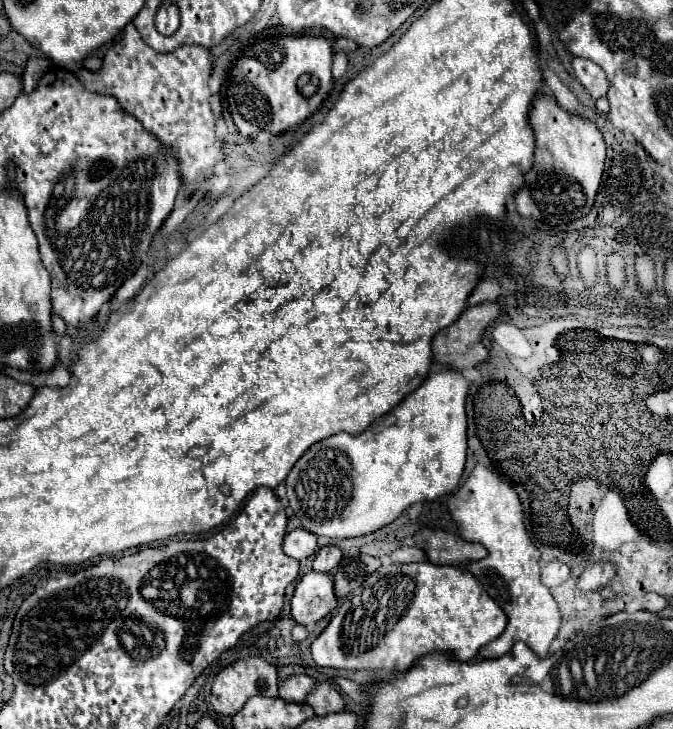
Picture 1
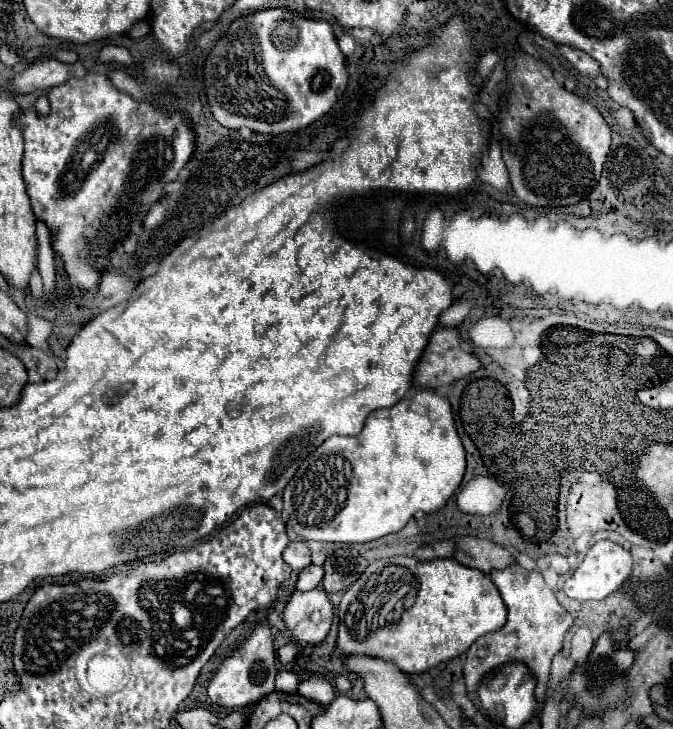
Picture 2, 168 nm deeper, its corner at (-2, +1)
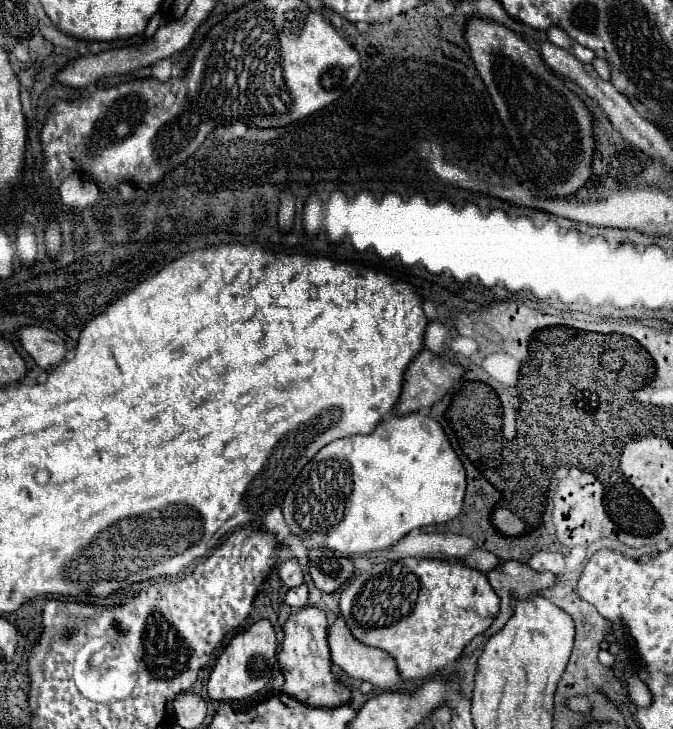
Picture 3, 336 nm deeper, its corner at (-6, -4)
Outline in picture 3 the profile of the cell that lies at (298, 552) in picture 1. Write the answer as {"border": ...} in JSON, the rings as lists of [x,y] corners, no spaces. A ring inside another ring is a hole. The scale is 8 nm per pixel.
{"border":[[[291,557],[291,559],[287,559],[285,563],[279,565],[279,577],[287,587],[297,587],[297,585],[301,585],[305,581],[301,563],[295,557]]]}

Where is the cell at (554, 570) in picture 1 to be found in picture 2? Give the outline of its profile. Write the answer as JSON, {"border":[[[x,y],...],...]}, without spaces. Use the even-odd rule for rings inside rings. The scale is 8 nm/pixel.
{"border":[[[547,554],[547,556],[541,556],[541,558],[537,560],[537,566],[539,566],[539,568],[553,568],[553,570],[555,570],[557,574],[561,574],[561,576],[571,570],[567,558],[561,556],[561,554]]]}

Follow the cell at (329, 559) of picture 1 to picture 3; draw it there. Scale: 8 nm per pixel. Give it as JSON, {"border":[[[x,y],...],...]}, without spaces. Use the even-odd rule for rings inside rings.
{"border":[[[307,583],[289,589],[287,595],[285,595],[285,601],[287,601],[291,607],[295,607],[295,609],[305,607],[305,605],[309,603],[309,587],[307,587]]]}

